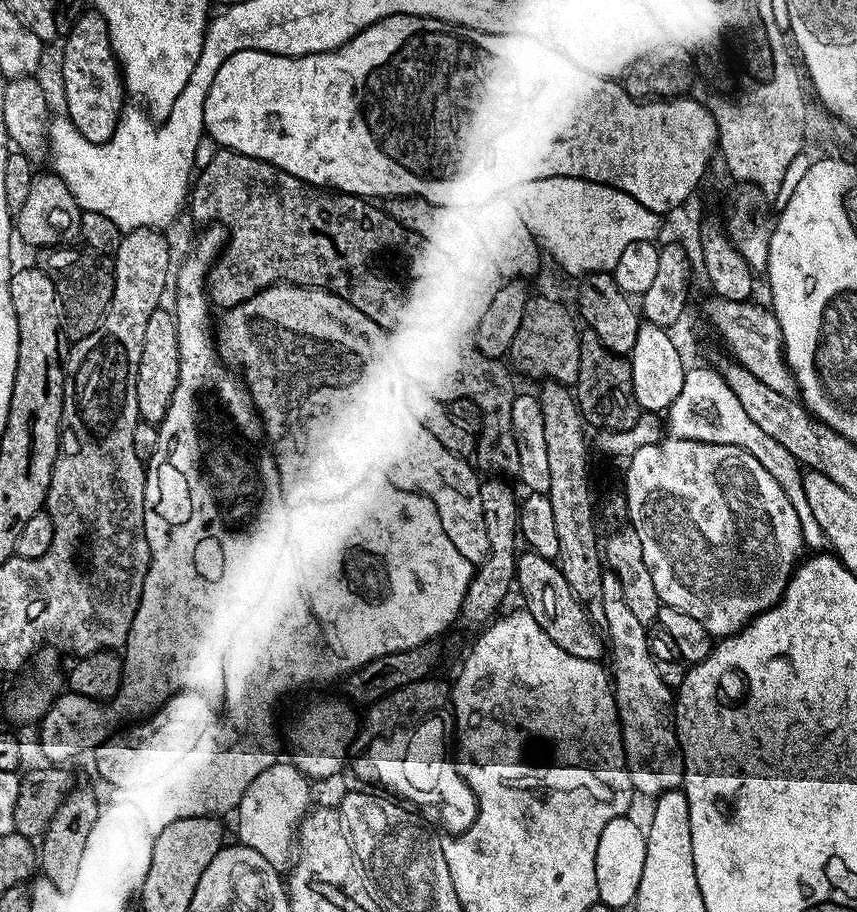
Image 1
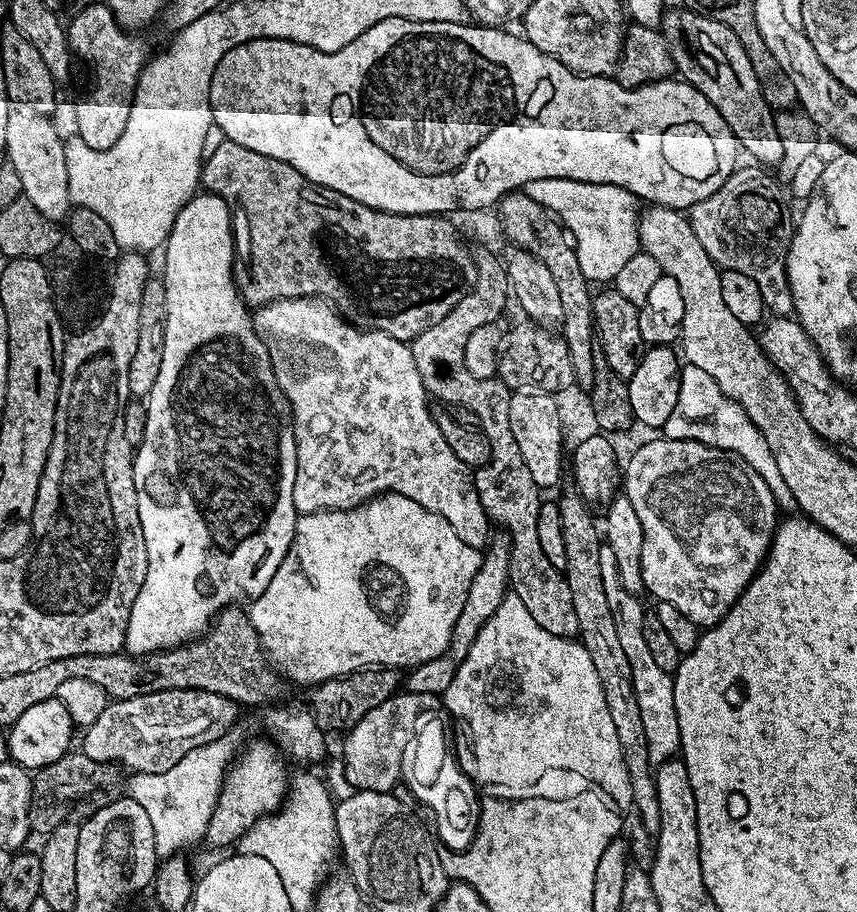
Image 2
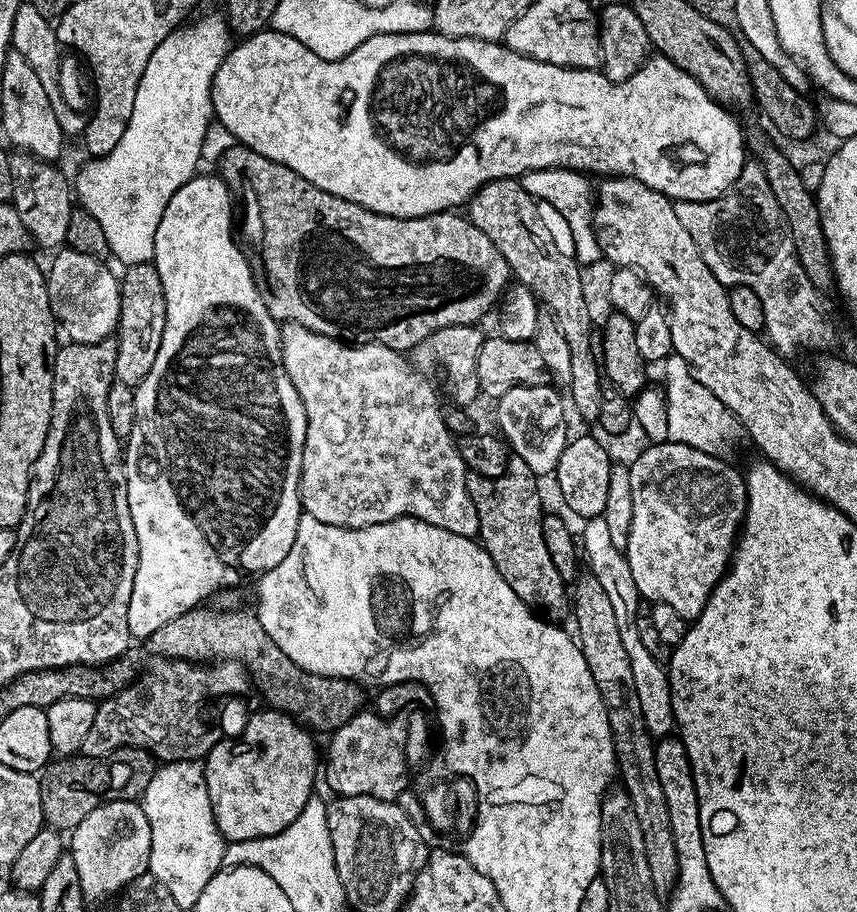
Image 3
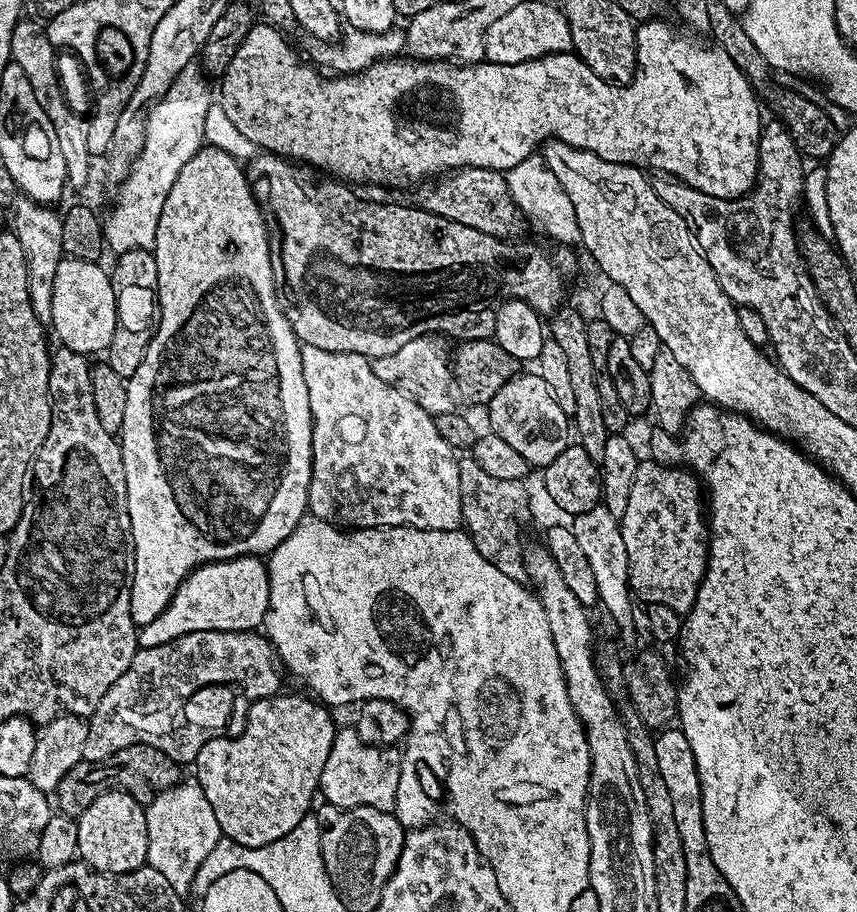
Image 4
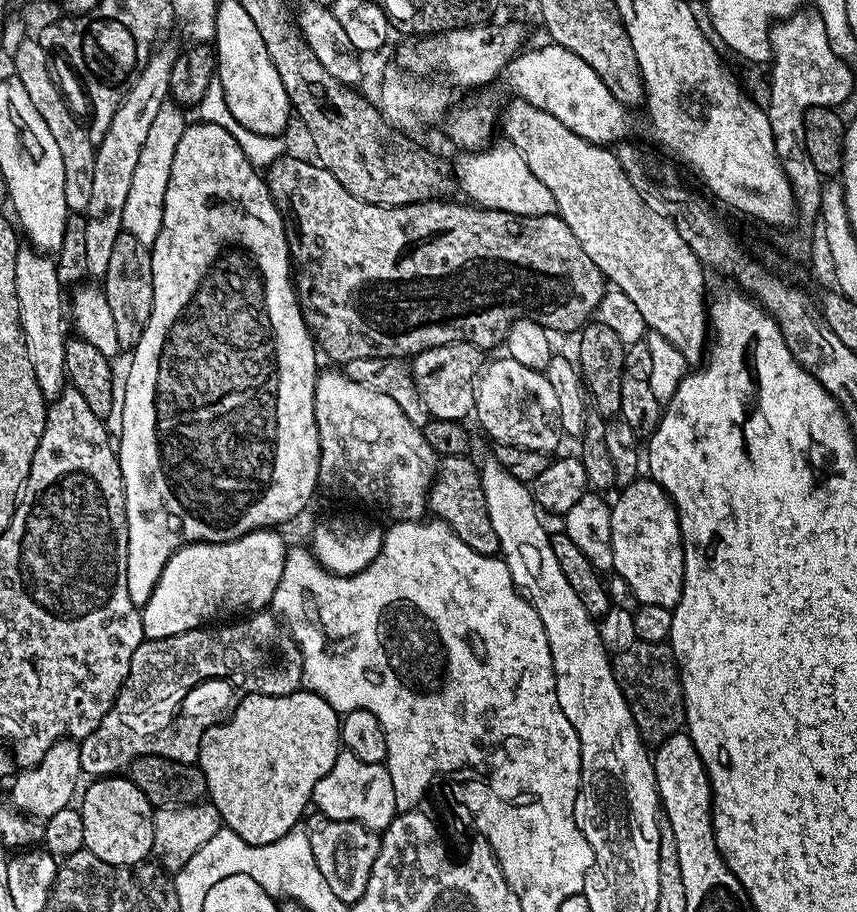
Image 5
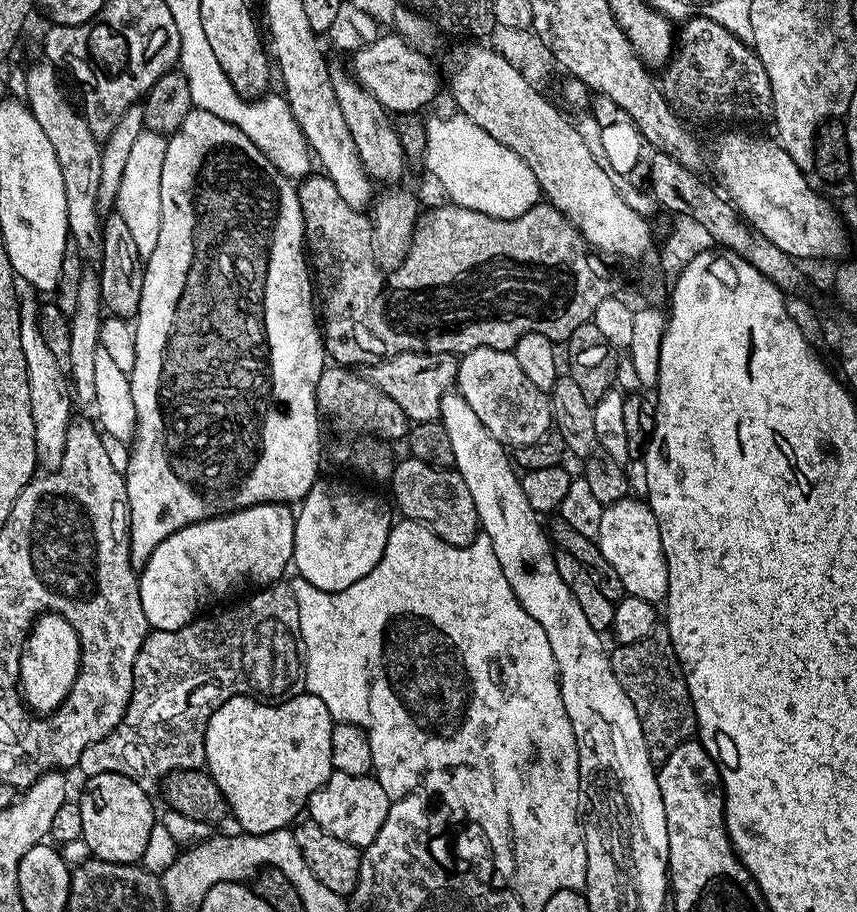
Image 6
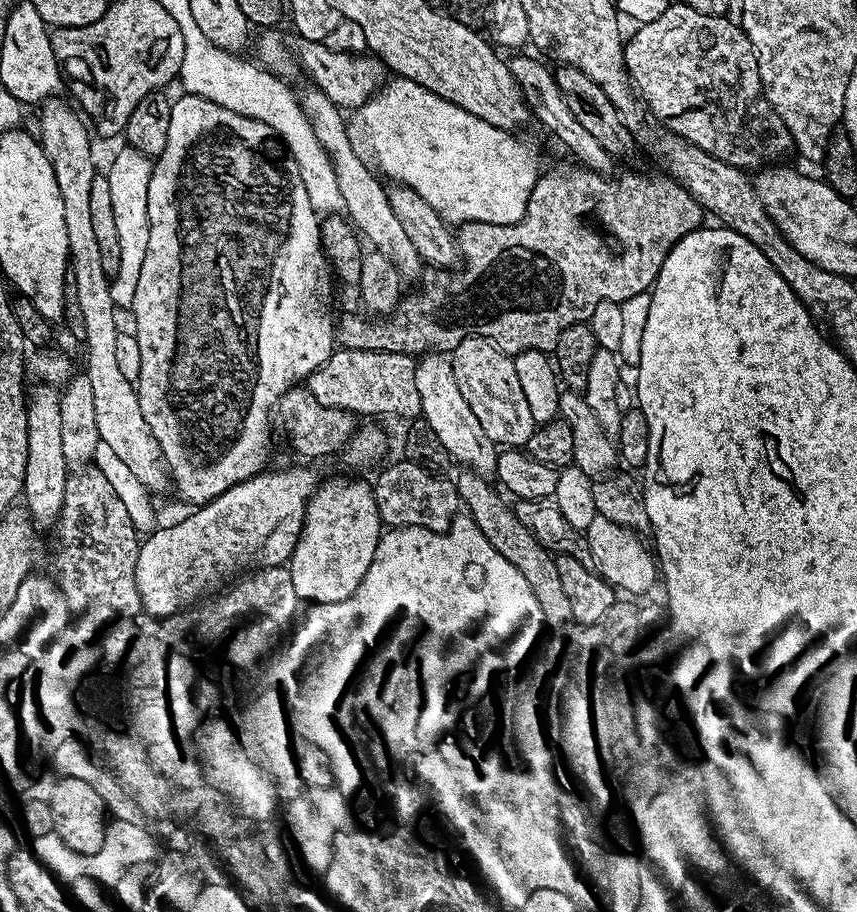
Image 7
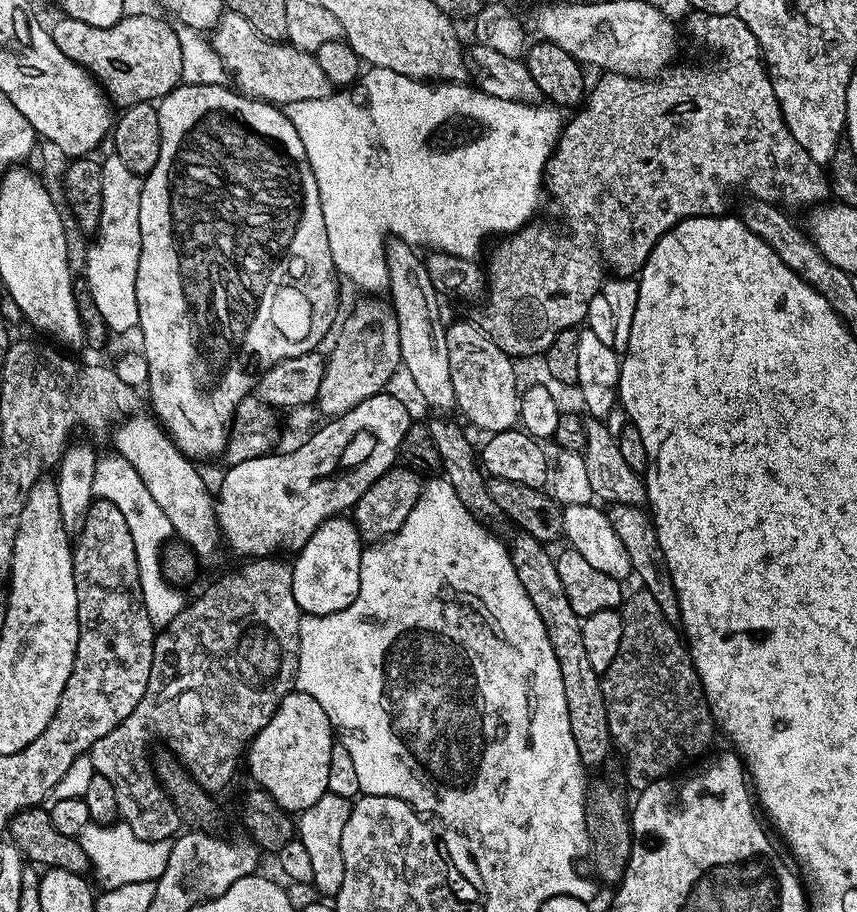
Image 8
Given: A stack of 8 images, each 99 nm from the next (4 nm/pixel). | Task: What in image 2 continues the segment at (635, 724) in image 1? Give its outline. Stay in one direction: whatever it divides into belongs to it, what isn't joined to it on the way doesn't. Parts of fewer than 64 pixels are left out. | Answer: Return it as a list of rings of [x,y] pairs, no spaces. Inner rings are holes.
[[[607,546],[601,547],[600,561],[602,582],[606,586],[606,602],[610,602],[610,610],[616,616],[618,642],[622,642],[622,651],[626,653],[626,662],[630,662],[630,674],[634,678],[634,694],[638,698],[638,710],[642,713],[642,730],[646,734],[646,750],[650,754],[650,762],[659,766],[680,752],[678,710],[674,710],[673,673],[662,670],[650,655],[650,646],[646,646],[646,638],[642,634],[645,605],[640,605],[641,597],[637,593],[622,586],[618,562],[614,562],[614,550]]]

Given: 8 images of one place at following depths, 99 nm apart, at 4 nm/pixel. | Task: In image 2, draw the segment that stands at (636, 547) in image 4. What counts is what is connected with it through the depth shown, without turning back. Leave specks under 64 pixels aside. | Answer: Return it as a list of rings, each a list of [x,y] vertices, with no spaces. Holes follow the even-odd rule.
[[[657,438],[649,444],[644,444],[629,460],[626,460],[626,467],[622,472],[622,492],[630,498],[635,512],[638,514],[638,522],[642,522],[642,554],[640,565],[642,566],[642,582],[644,583],[647,595],[656,596],[659,602],[670,602],[674,610],[682,610],[690,622],[694,622],[701,629],[710,628],[722,619],[729,610],[736,604],[736,600],[746,590],[753,576],[759,572],[764,560],[768,557],[768,550],[772,547],[776,535],[778,523],[778,505],[774,494],[770,494],[770,486],[758,474],[754,474],[754,466],[750,466],[736,452],[728,452],[724,448],[708,448],[697,440],[665,440]]]

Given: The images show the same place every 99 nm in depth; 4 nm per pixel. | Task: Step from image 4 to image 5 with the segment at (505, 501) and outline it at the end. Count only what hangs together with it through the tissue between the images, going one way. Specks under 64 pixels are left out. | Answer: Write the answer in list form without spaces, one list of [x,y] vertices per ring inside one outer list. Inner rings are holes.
[[[445,456],[439,461],[436,479],[428,492],[428,512],[435,519],[444,521],[470,546],[470,550],[478,550],[478,554],[495,556],[500,551],[498,534],[494,534],[494,526],[490,526],[490,514],[486,510],[486,498],[482,494],[480,469],[471,464],[469,457]]]

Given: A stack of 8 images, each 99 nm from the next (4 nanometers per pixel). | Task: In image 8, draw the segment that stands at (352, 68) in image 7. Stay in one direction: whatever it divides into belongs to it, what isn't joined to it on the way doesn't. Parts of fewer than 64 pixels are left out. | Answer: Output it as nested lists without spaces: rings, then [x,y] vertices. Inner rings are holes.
[[[225,11],[216,27],[211,29],[210,43],[218,58],[222,58],[229,77],[233,81],[236,79],[235,87],[245,96],[287,106],[290,102],[326,98],[334,91],[330,78],[326,78],[313,53],[298,50],[287,42],[267,40],[246,22],[246,18],[242,18],[242,14]]]

